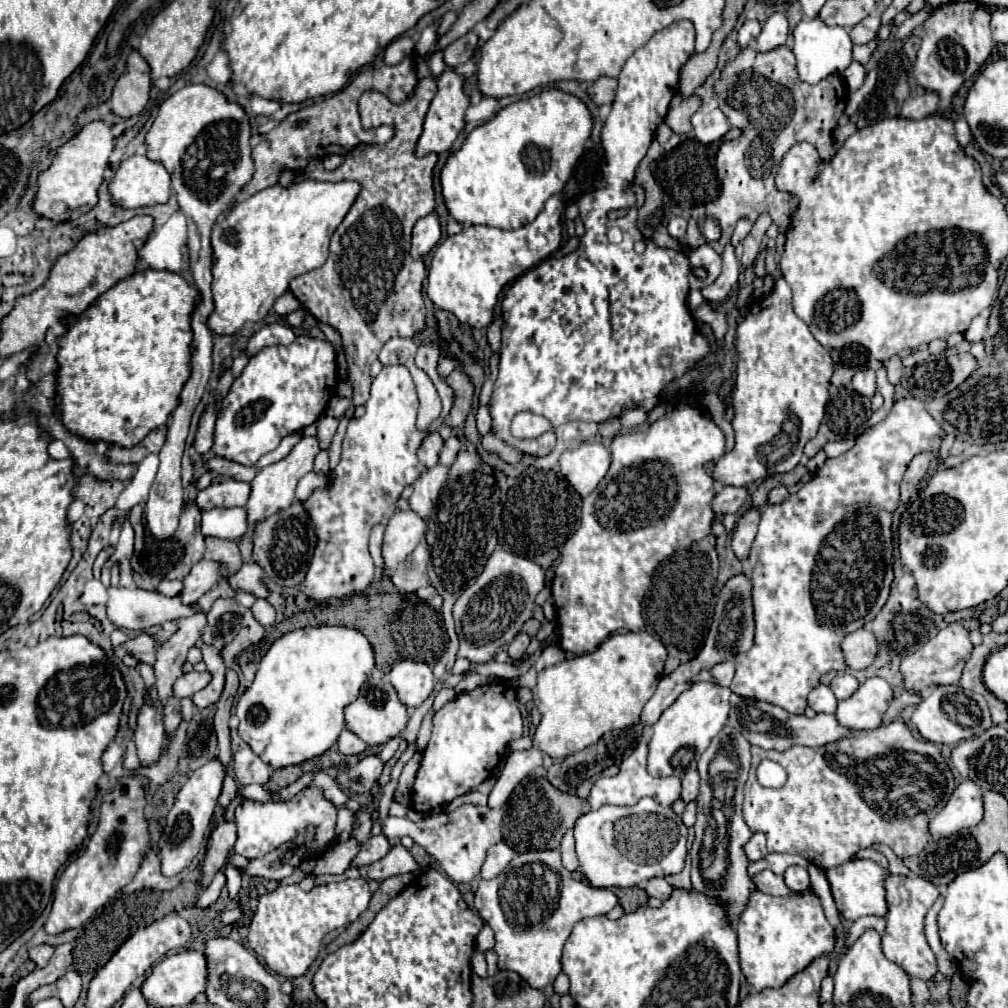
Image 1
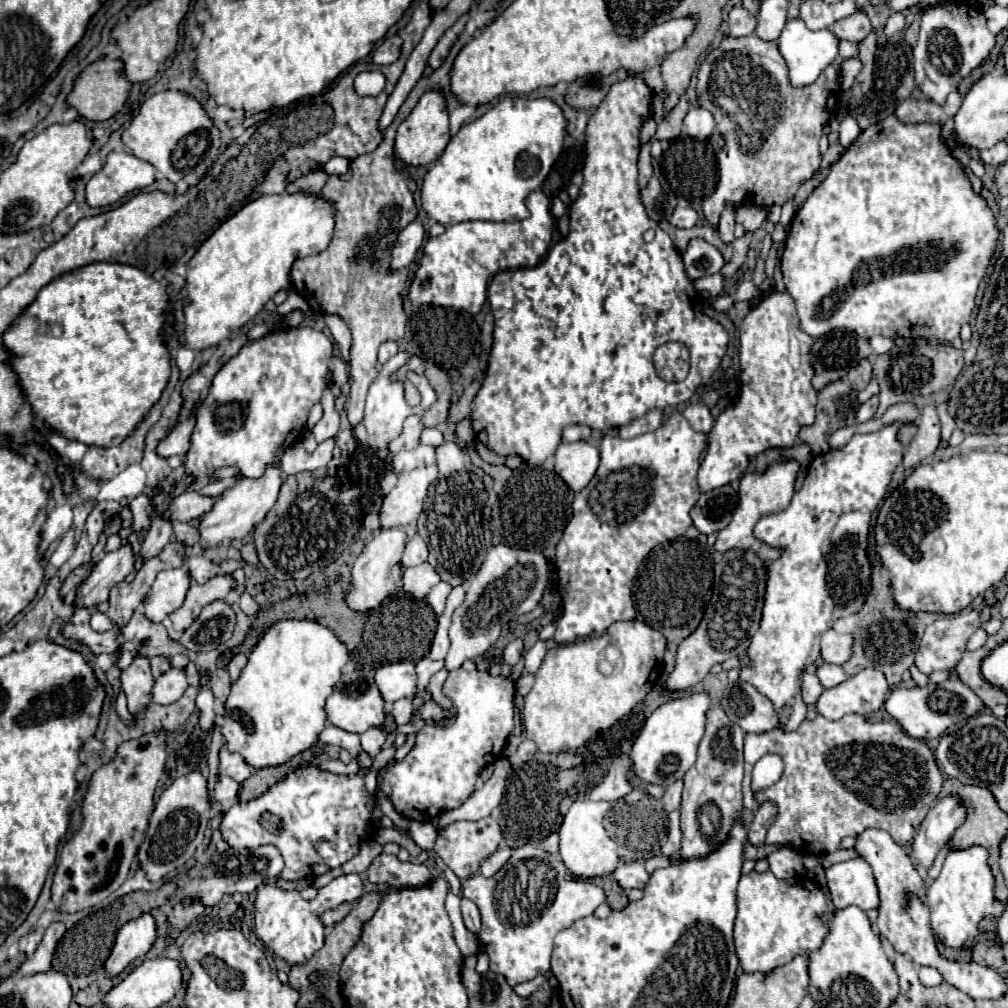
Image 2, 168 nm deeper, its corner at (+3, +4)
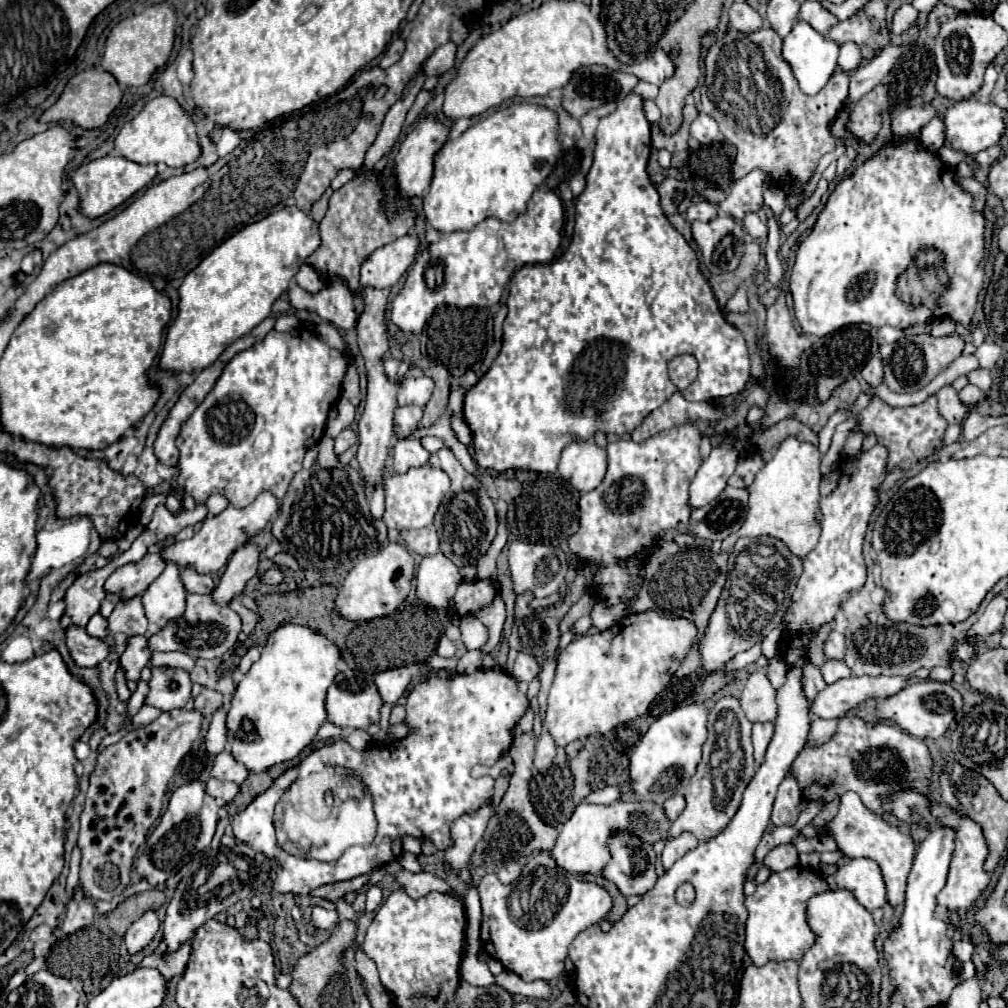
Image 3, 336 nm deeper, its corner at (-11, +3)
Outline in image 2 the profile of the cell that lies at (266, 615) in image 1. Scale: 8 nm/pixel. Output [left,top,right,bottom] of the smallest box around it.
[239,592,259,616]

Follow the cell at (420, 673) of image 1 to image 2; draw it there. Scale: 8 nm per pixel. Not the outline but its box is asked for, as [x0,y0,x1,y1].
[375,662,417,702]

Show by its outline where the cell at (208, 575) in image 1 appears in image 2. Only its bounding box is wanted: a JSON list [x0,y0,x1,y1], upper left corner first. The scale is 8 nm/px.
[145,568,191,622]

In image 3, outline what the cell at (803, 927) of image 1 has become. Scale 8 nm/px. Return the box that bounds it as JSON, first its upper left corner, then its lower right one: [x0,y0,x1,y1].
[745,867,827,965]

